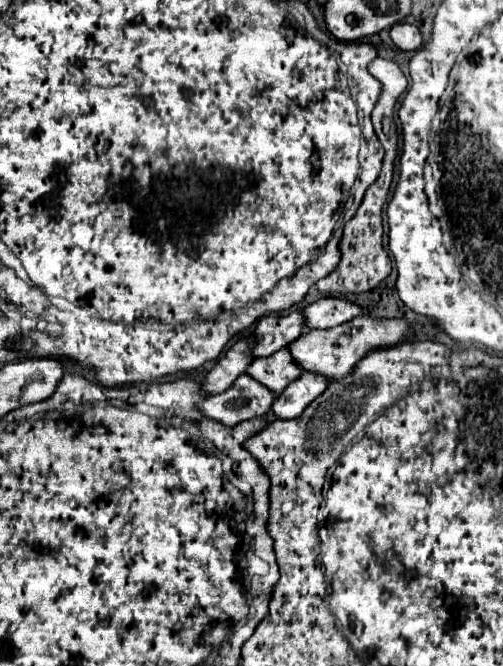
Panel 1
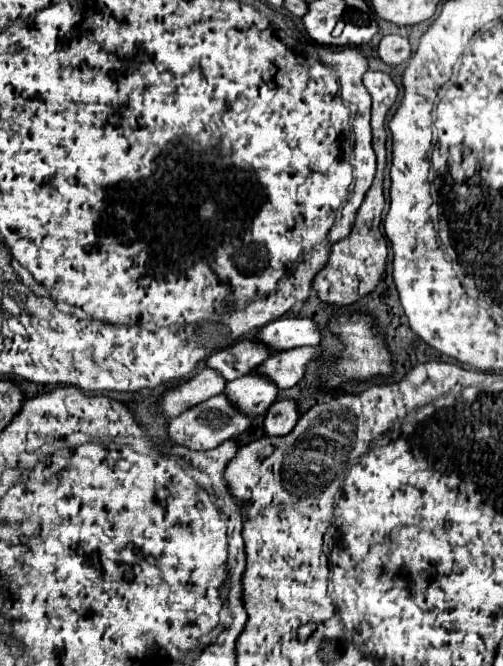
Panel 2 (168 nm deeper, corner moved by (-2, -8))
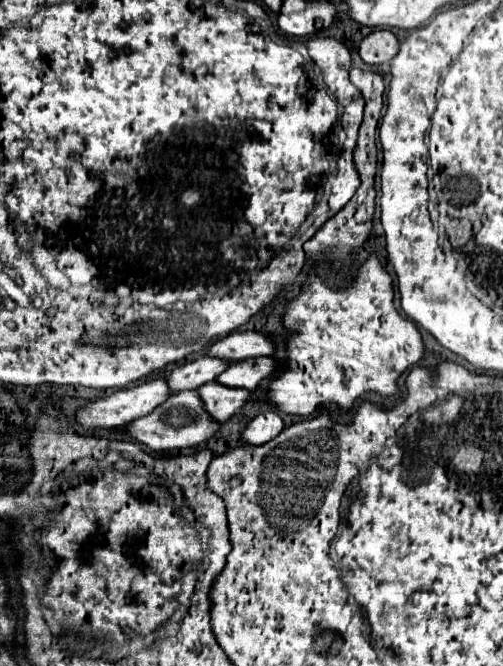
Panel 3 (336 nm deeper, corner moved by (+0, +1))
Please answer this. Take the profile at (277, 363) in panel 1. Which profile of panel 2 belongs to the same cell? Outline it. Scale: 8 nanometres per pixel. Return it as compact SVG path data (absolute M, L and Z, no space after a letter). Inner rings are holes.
M248 372L246 376L228 382L228 390L224 390L224 394L250 416L266 414L274 404L278 392L280 388L270 378L256 372Z

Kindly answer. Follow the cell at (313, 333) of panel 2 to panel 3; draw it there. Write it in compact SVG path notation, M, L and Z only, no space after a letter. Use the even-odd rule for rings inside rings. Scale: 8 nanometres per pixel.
M236 331L230 333L222 339L218 339L210 349L208 349L208 357L212 359L220 359L220 361L244 361L250 357L264 357L264 355L272 355L274 345L272 341L264 335L264 333L256 333L256 331Z

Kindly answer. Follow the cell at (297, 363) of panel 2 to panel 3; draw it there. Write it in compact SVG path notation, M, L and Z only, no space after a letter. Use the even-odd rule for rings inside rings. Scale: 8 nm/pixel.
M258 357L258 359L244 359L242 363L230 365L222 375L216 377L218 383L226 387L238 387L238 389L248 389L254 391L254 387L270 377L278 369L278 361L272 357Z

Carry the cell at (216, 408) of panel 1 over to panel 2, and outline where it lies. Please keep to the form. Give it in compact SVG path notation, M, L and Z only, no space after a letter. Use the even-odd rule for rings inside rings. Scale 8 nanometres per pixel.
M218 394L210 400L206 400L204 404L198 404L196 408L190 408L188 412L176 416L170 420L168 424L168 434L174 442L184 444L192 450L208 450L208 448L216 448L218 444L236 438L238 434L242 434L244 430L248 430L252 426L252 416L244 414L242 410L238 410L228 396Z

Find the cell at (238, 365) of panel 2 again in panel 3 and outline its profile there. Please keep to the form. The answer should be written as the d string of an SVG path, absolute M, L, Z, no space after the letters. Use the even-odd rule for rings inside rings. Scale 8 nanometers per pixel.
M196 359L184 363L166 375L166 383L170 393L180 393L184 389L198 389L204 383L216 379L230 363L214 363L214 359Z

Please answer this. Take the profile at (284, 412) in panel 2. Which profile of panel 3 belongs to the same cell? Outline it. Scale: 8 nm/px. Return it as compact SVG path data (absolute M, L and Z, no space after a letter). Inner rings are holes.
M266 411L264 415L260 413L246 425L246 429L240 435L240 441L244 445L262 445L262 443L274 439L274 435L278 435L282 429L284 429L284 425L282 425L282 419L278 417L278 413Z

